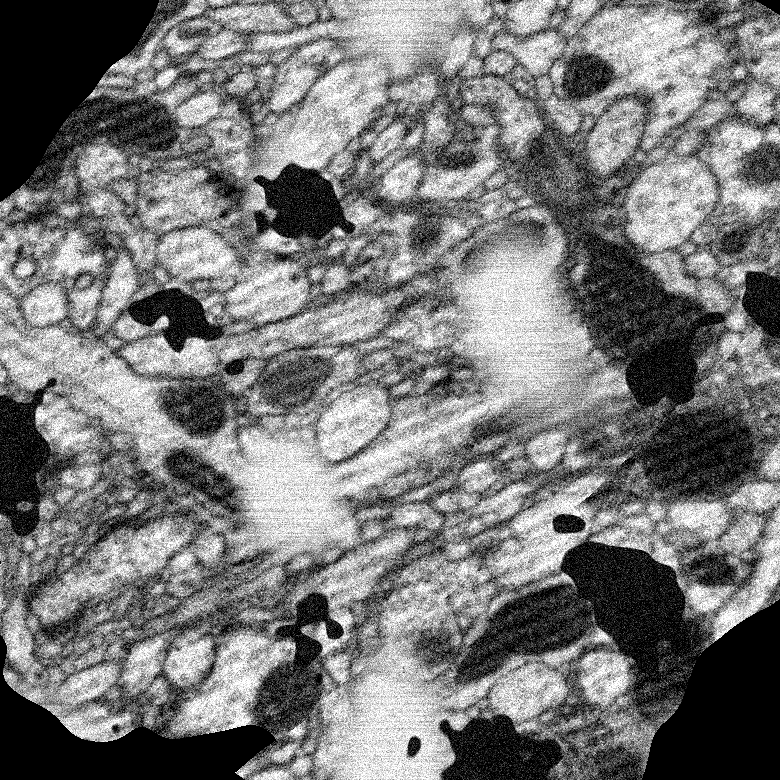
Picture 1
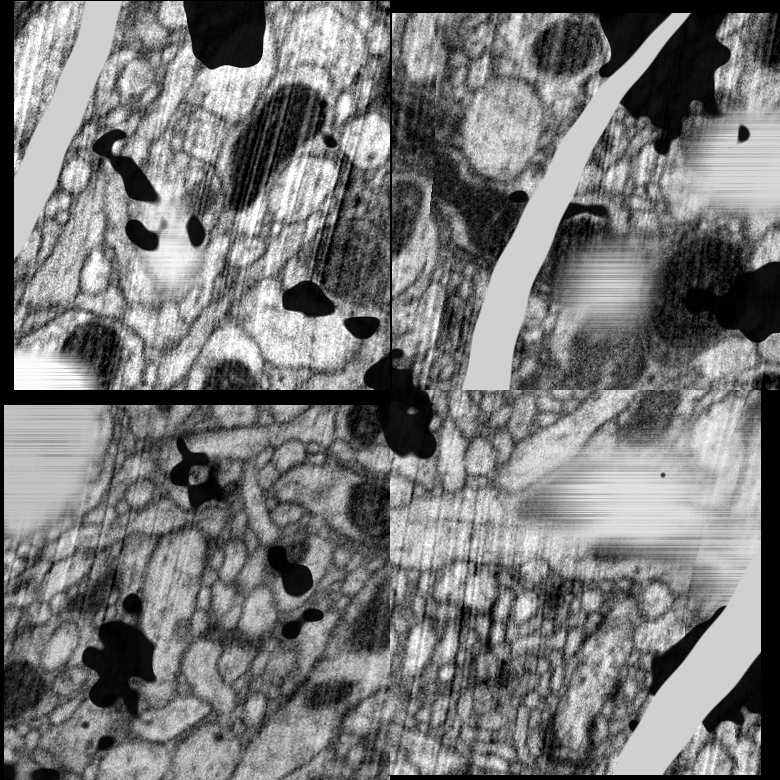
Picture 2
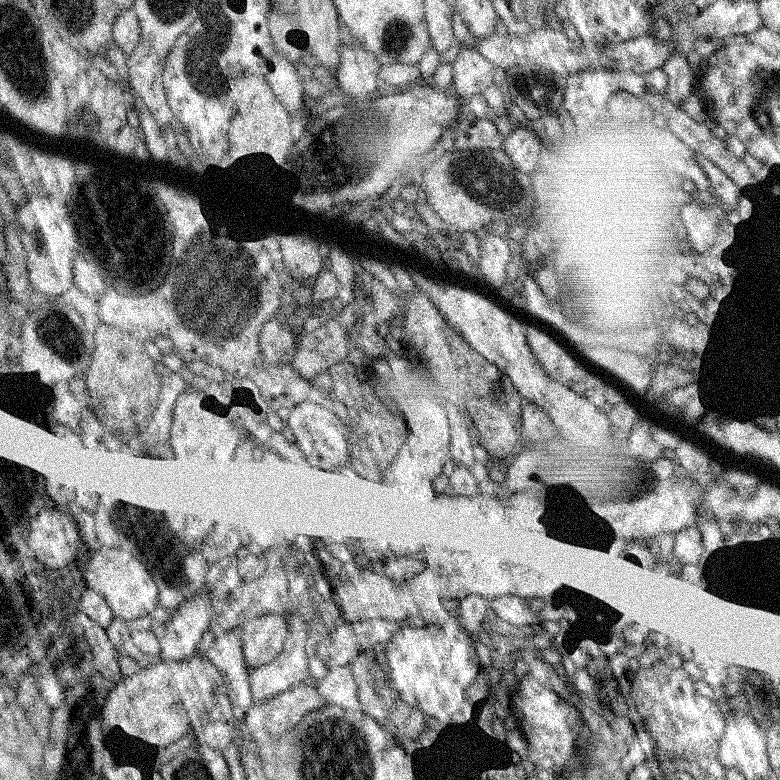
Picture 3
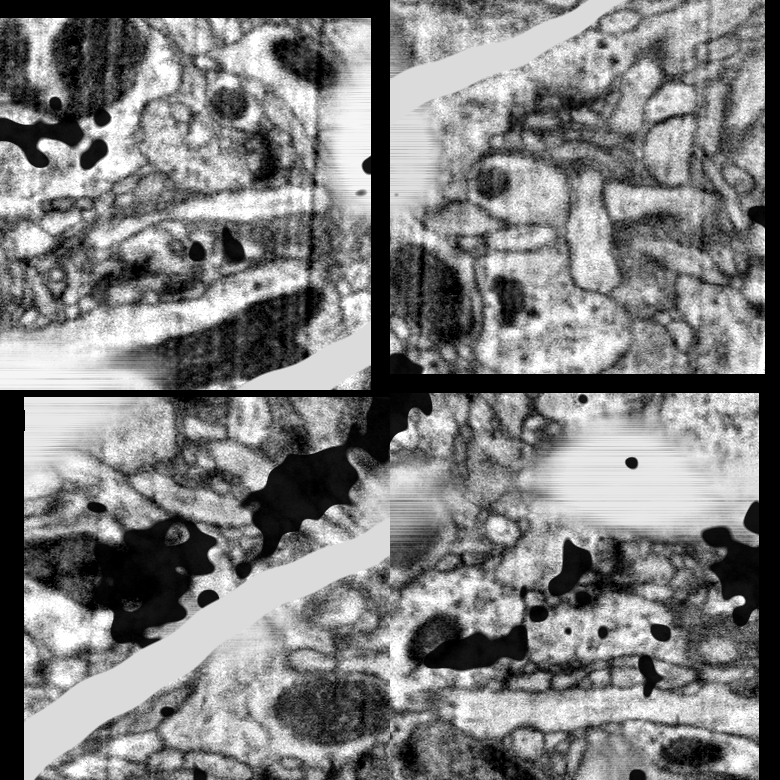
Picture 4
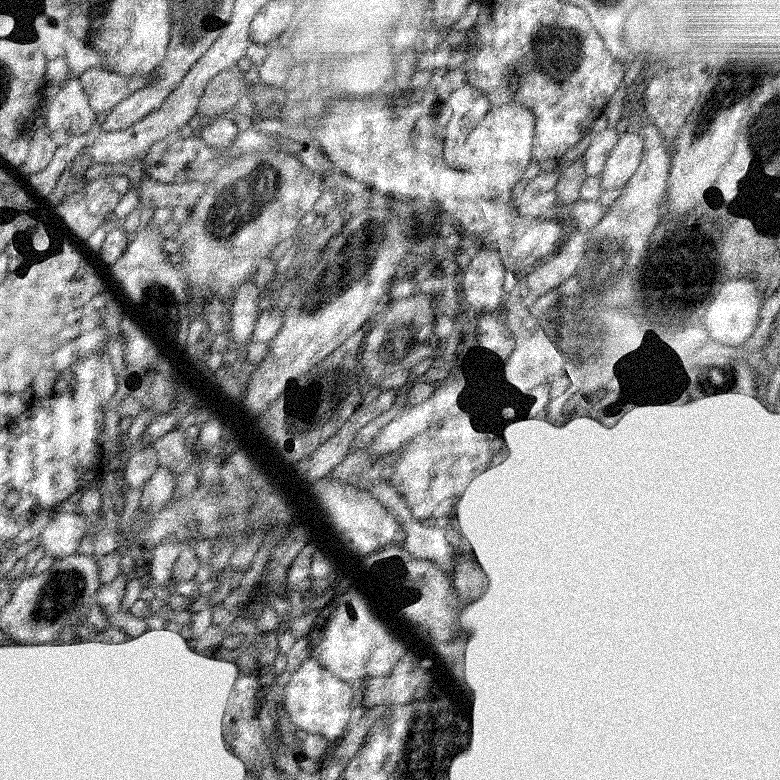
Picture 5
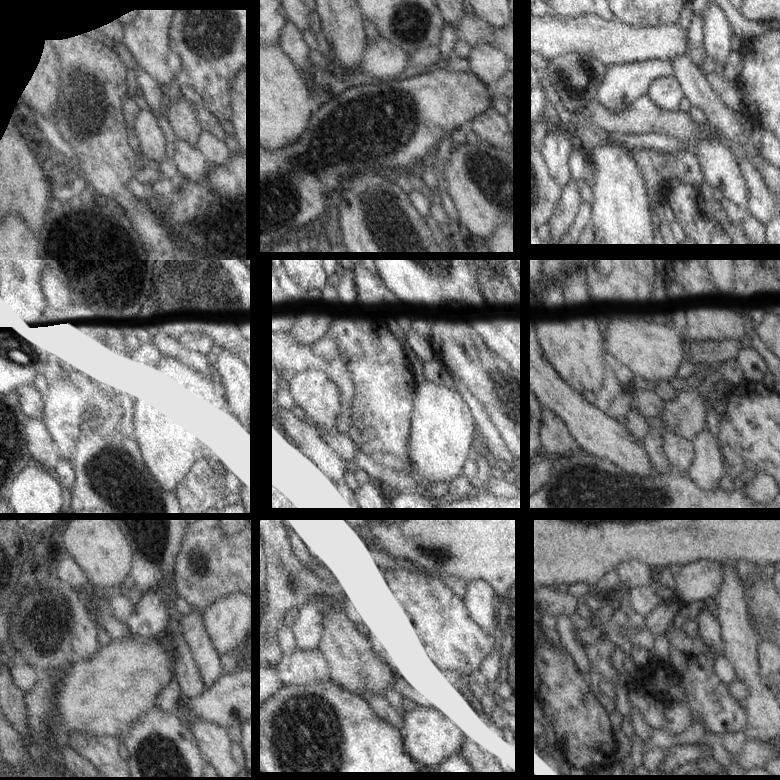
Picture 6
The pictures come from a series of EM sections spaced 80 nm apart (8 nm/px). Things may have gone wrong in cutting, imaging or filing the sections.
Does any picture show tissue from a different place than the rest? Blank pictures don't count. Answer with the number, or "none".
4

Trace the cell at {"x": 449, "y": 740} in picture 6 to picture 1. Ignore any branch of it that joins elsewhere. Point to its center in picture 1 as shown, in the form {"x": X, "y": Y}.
{"x": 189, "y": 658}

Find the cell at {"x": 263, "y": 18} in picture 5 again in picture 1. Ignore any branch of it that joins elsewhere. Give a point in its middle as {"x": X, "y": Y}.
{"x": 530, "y": 16}

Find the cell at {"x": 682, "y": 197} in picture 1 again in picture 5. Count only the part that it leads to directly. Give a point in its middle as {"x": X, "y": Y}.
{"x": 496, "y": 152}

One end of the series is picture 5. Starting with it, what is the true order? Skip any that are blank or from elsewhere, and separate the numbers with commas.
5, 3, 6, 2, 1

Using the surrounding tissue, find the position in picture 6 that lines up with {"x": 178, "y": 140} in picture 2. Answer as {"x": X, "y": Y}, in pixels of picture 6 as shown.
{"x": 218, "y": 495}

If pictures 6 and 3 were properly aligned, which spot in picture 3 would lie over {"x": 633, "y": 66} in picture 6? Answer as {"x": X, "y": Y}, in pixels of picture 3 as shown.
{"x": 592, "y": 80}

